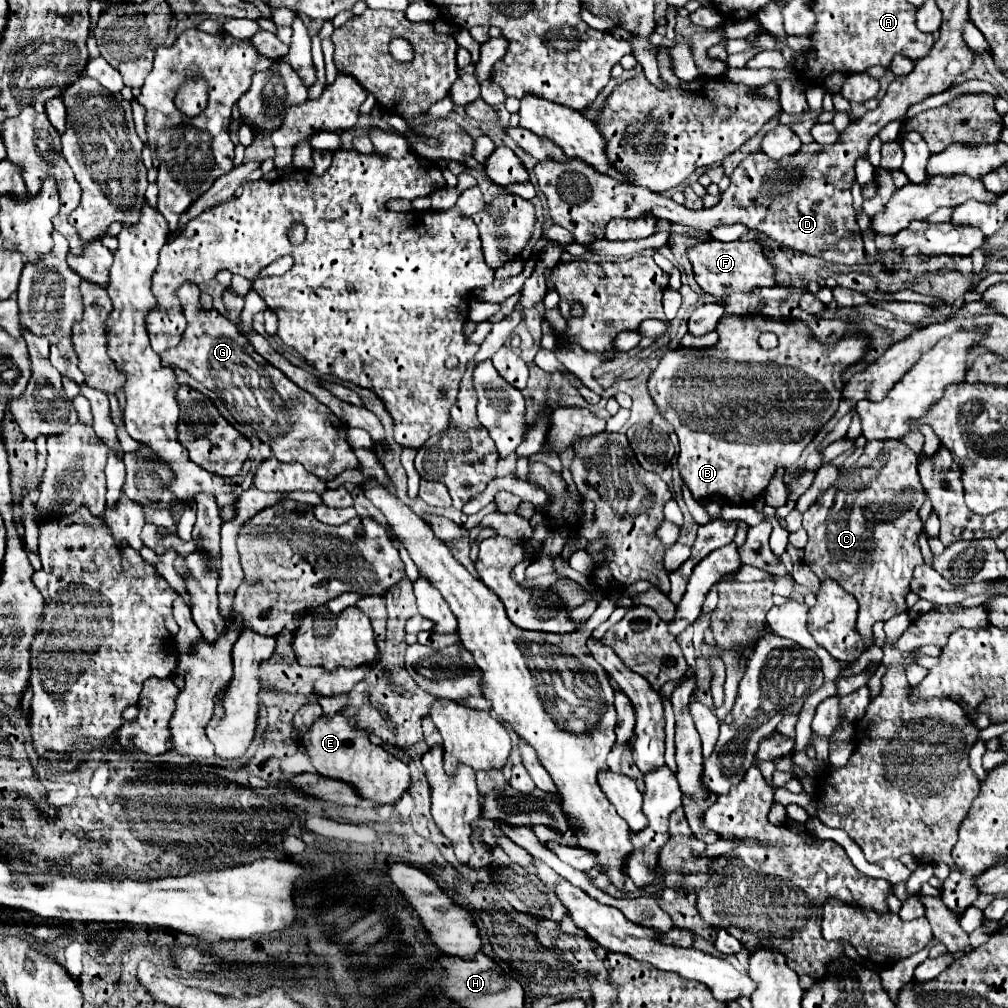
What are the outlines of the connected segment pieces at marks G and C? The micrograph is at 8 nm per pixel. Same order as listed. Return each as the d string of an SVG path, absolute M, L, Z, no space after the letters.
M185 282L177 288L177 300L183 308L181 312L187 320L187 328L181 342L173 350L165 350L165 354L161 354L161 362L187 370L201 384L215 390L239 424L263 426L273 434L261 436L263 442L281 438L283 444L285 440L281 452L275 454L279 460L301 462L311 474L323 480L331 480L343 470L355 468L359 460L347 442L347 426L343 426L343 422L325 404L319 406L309 392L285 378L281 370L269 366L253 346L249 346L247 338L233 322L219 316L215 310L203 310L199 294L199 286L193 282Z
M815 502L803 514L803 528L809 534L811 544L811 570L819 580L833 578L839 586L853 594L859 602L857 630L865 636L865 646L871 646L871 628L877 620L889 620L907 612L905 596L909 590L909 578L917 564L923 564L919 534L923 524L917 516L919 506L889 512L887 516L875 516L875 508L869 506L837 506Z

